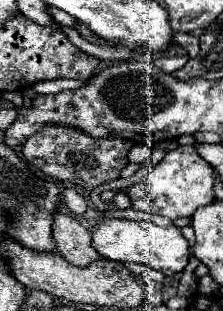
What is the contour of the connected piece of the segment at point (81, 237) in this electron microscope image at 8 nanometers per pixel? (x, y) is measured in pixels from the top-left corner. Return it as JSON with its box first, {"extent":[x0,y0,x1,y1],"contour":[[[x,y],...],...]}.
{"extent":[52,214,100,266],"contour":[[[56,214],[52,224],[54,240],[58,244],[58,252],[74,266],[90,266],[100,260],[100,254],[92,248],[88,228],[84,228],[76,218],[68,214]]]}

